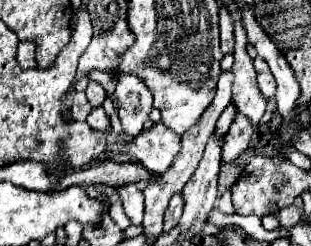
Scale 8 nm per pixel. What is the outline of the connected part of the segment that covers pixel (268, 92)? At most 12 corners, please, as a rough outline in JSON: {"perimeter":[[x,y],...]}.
{"perimeter":[[254,59],[256,81],[262,95],[274,97],[276,83],[264,59]]}

